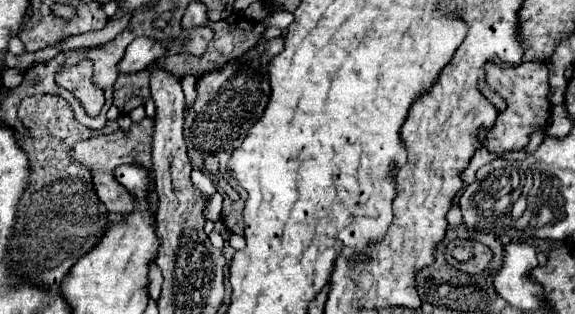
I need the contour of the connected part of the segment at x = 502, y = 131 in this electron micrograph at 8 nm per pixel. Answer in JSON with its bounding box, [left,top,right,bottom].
[481,62,551,154]

